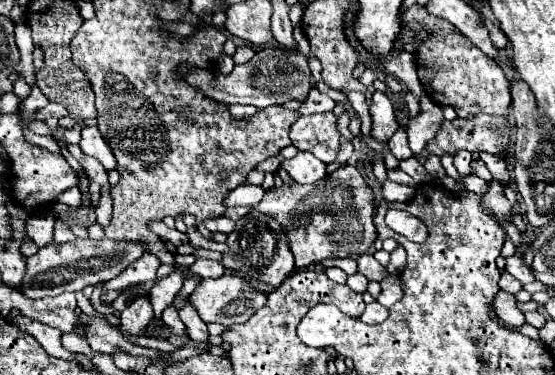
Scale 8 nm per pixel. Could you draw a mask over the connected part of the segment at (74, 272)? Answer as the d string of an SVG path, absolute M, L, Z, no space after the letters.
M77 238L75 242L65 244L49 244L39 248L37 254L27 258L27 272L23 278L23 294L27 298L45 298L59 296L63 292L77 292L85 286L97 286L101 282L109 282L117 278L131 262L147 254L147 246L143 240L139 242L119 242L119 240L93 240L93 238Z

